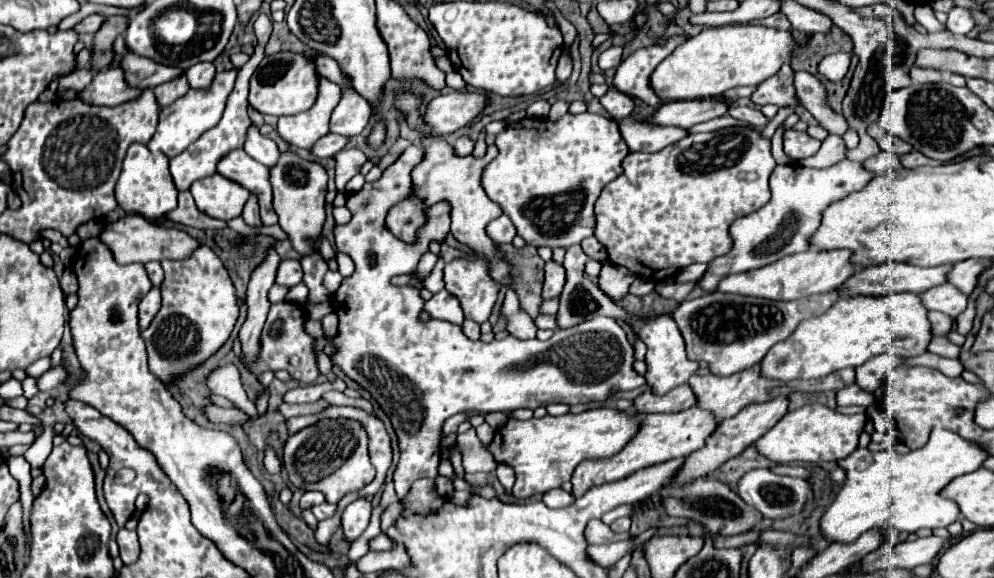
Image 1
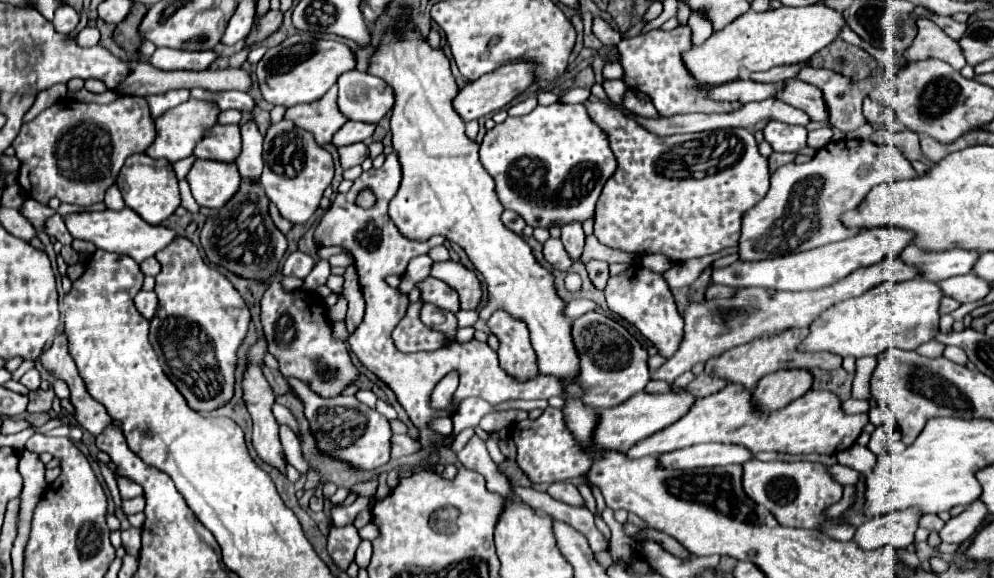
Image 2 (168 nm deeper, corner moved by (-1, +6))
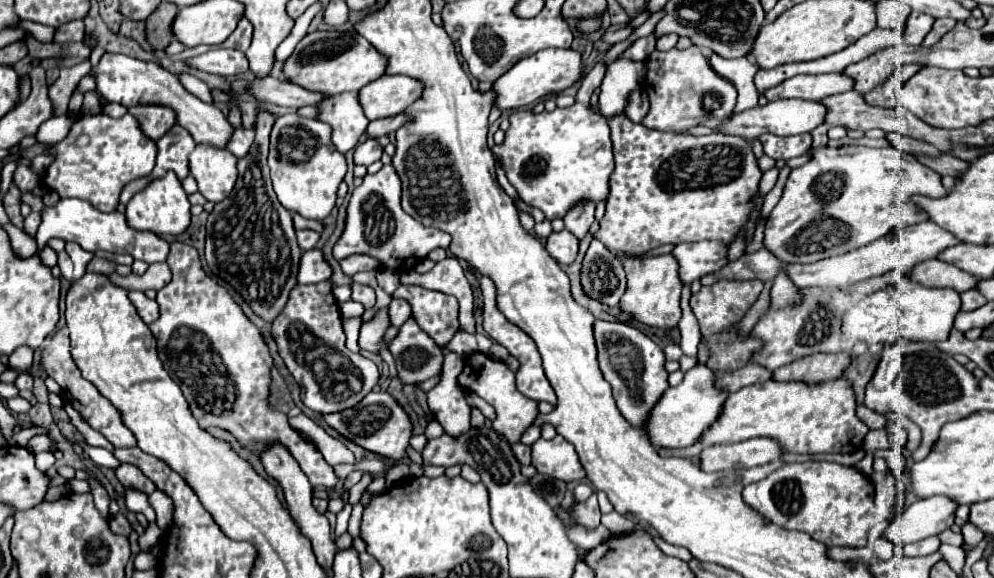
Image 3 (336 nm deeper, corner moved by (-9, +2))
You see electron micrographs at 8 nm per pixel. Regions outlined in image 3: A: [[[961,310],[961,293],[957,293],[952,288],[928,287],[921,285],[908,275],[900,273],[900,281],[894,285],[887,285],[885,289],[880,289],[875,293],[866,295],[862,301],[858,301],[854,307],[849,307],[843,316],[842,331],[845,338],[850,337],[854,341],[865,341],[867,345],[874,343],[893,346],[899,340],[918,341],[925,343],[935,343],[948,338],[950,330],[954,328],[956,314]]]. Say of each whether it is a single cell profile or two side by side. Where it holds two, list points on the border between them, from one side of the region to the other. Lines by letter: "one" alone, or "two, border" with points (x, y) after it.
A: one

